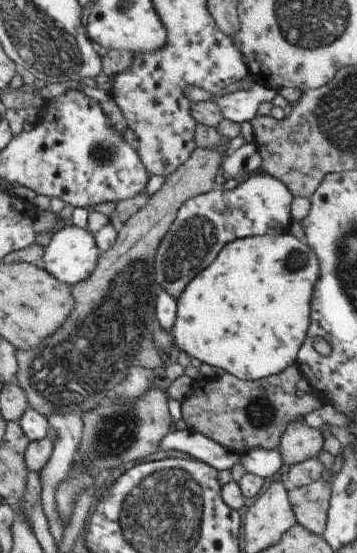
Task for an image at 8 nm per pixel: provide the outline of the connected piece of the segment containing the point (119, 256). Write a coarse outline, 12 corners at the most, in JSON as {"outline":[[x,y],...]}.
{"outline":[[197,147],[73,286],[66,322],[19,349],[33,409],[91,411],[160,370],[157,250],[213,191]]}

